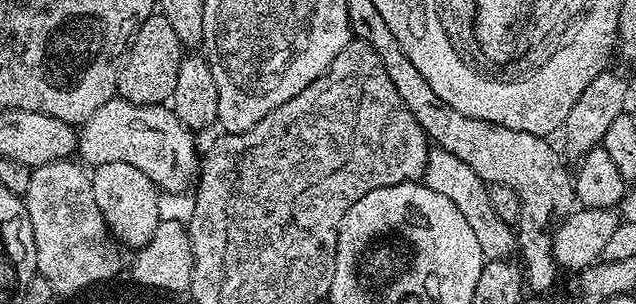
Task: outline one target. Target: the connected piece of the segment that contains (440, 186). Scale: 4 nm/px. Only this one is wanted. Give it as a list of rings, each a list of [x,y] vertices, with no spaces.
[[[431,149],[428,164],[424,168],[420,181],[423,186],[432,188],[432,192],[440,192],[440,196],[448,196],[448,200],[452,200],[452,205],[463,214],[464,220],[468,220],[468,224],[472,227],[472,232],[480,243],[483,259],[506,260],[515,253],[515,227],[509,222],[500,220],[500,216],[496,216],[496,211],[492,209],[488,183],[480,176],[476,176],[476,172],[472,172],[472,168],[464,164],[464,160],[452,156],[452,152]]]

